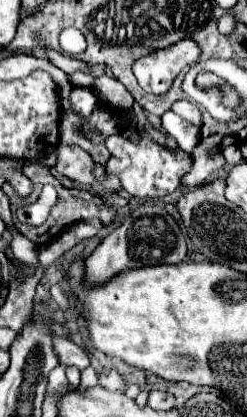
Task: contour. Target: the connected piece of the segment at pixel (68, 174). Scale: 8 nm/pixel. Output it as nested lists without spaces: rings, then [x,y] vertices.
[[[74,144],[58,148],[58,160],[54,164],[54,170],[64,178],[66,184],[72,186],[84,188],[94,182],[90,154]]]

